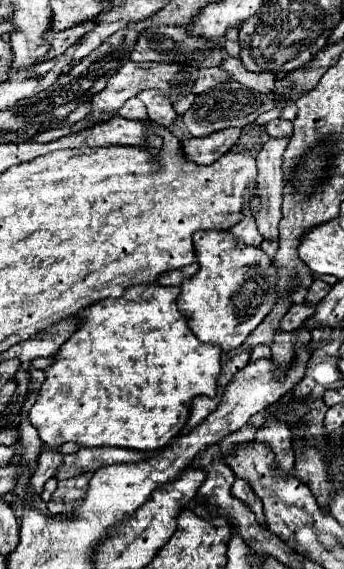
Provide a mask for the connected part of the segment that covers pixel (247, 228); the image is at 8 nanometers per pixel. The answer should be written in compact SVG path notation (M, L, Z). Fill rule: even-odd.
M244 210L244 214L242 214L242 220L232 228L232 232L236 232L246 244L254 244L254 246L260 246L262 244L262 234L258 232L258 228L256 228L256 220L254 220L254 214L252 214L252 210Z

